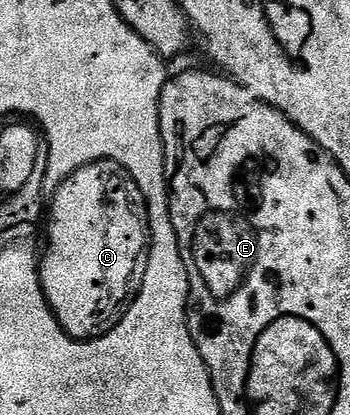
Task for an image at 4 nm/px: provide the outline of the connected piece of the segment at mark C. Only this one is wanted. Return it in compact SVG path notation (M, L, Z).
M101 159L85 163L78 171L65 176L59 182L54 198L49 200L48 207L50 228L46 231L46 252L40 255L42 291L58 323L71 339L99 339L122 320L131 302L132 288L148 250L146 202L136 181L119 163Z

